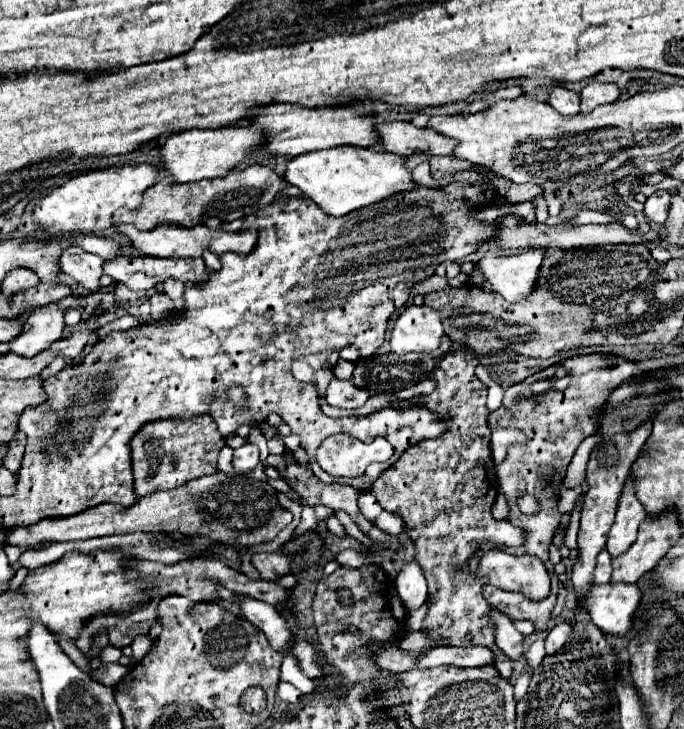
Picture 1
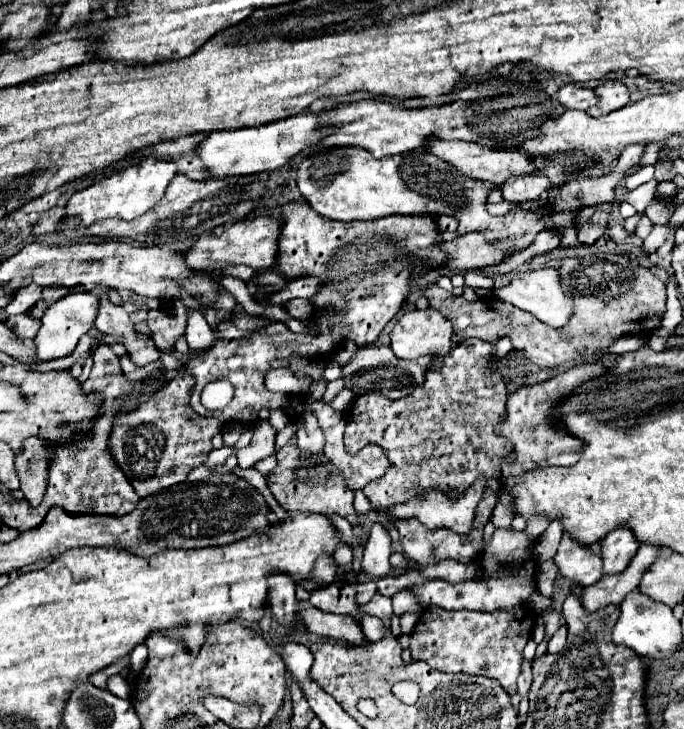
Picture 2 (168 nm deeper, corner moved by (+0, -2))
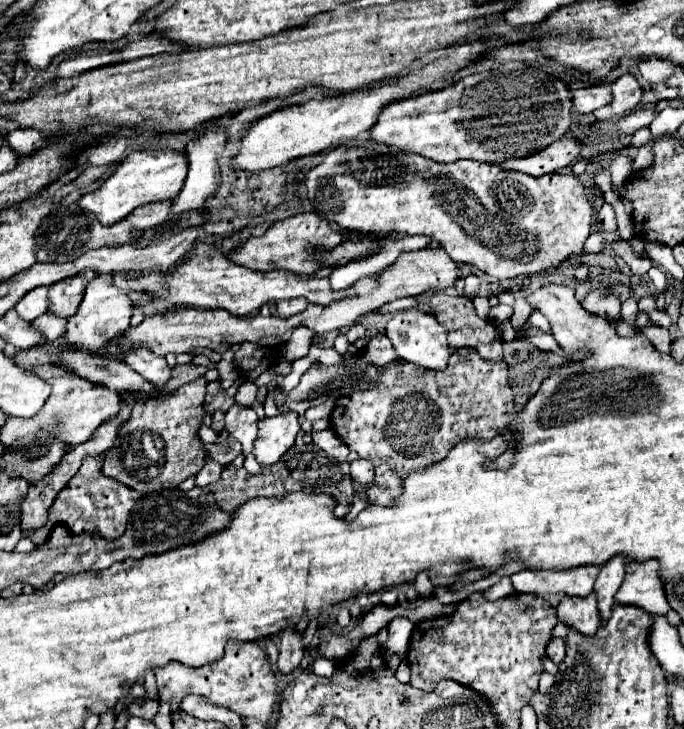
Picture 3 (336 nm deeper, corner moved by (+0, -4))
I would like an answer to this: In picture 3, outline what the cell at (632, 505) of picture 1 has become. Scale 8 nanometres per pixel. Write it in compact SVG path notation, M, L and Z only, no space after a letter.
M615 556L613 560L609 560L609 564L605 564L605 568L601 566L601 572L597 576L595 594L597 594L599 614L601 614L601 626L605 626L609 616L611 616L611 608L615 604L613 596L615 596L617 588L621 586L621 580L625 576L625 564L627 562L623 560L623 556Z

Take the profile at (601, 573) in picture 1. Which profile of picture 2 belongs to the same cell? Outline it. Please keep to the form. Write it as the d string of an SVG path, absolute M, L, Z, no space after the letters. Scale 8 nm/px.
M567 532L561 538L559 550L555 554L555 564L565 578L571 578L581 586L591 586L603 576L601 556L589 552L585 546L567 540Z

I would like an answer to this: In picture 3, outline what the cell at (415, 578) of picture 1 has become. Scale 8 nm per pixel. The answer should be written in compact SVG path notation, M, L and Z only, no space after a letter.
M395 618L387 626L389 638L383 644L383 658L385 662L391 660L391 656L399 656L401 660L407 660L407 648L409 648L409 620L407 618Z

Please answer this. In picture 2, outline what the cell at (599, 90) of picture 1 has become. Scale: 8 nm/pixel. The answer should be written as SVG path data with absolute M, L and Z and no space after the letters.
M605 80L595 88L599 102L587 112L589 116L605 116L629 104L629 90L619 80Z

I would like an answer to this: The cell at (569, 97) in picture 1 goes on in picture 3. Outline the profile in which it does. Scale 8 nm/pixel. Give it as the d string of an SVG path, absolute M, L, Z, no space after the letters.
M607 84L573 90L573 112L591 114L593 110L611 102L611 88Z

